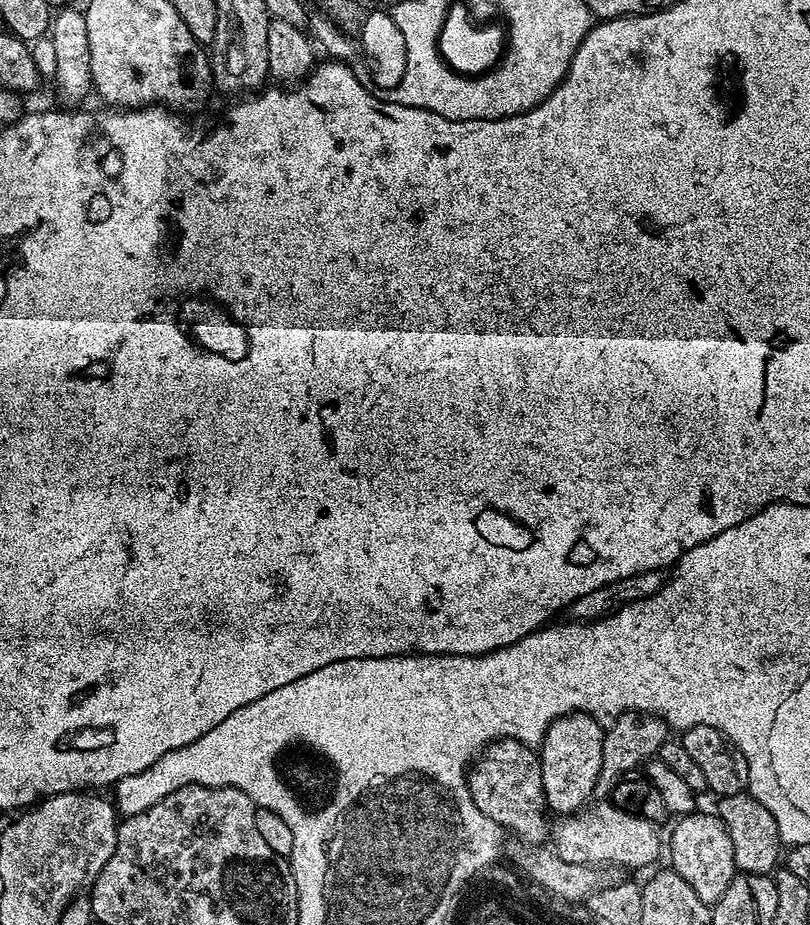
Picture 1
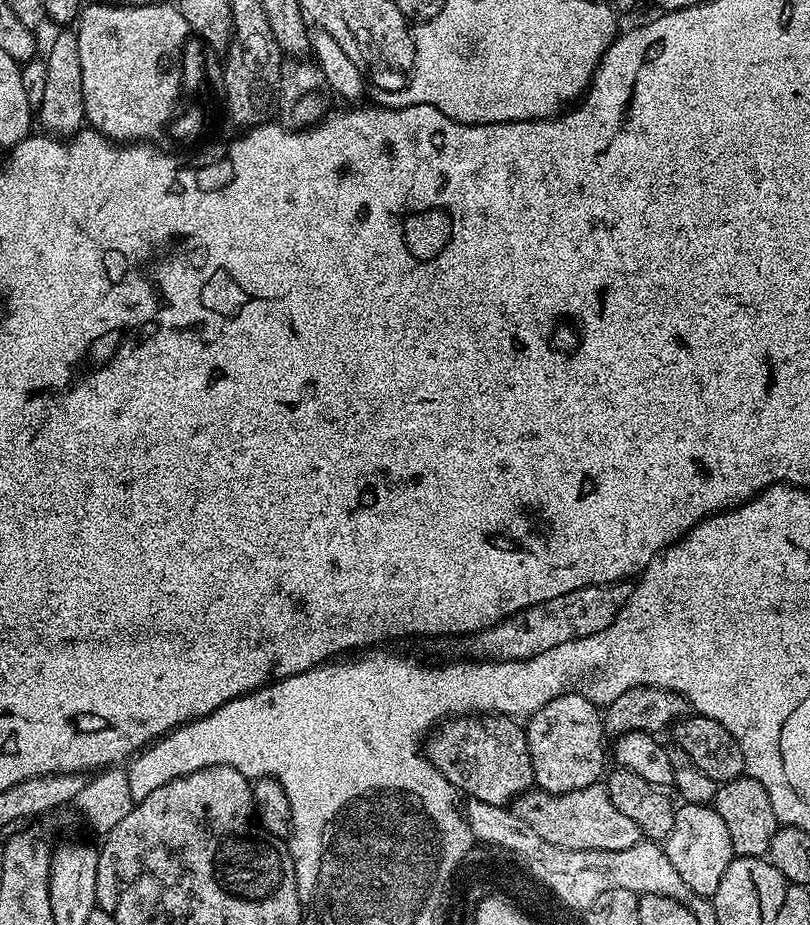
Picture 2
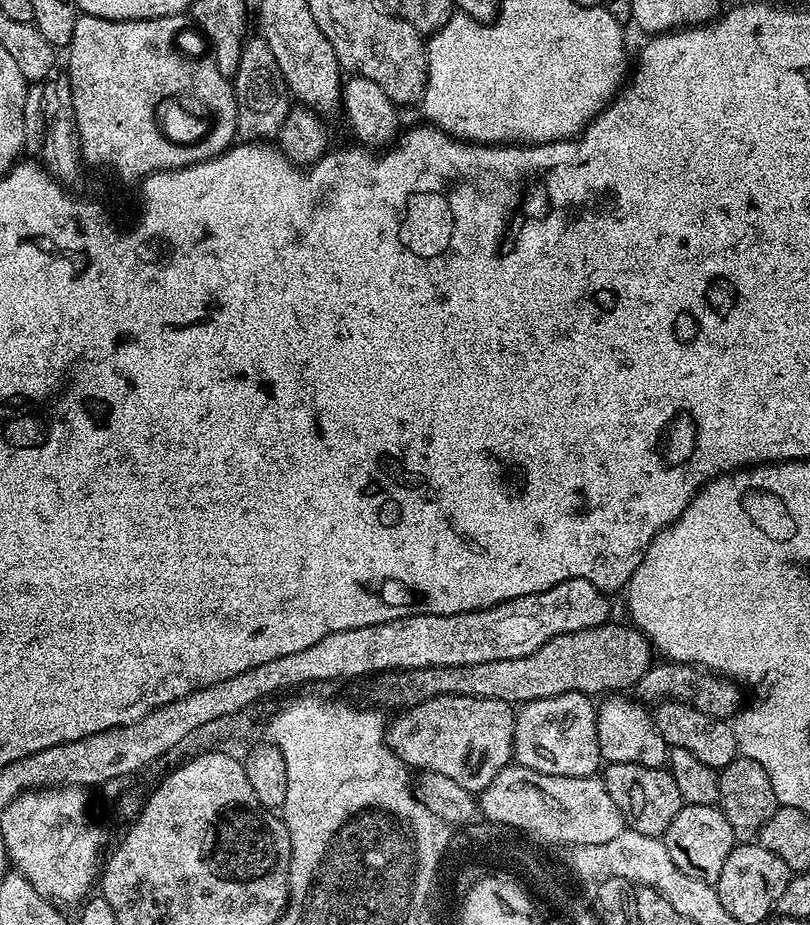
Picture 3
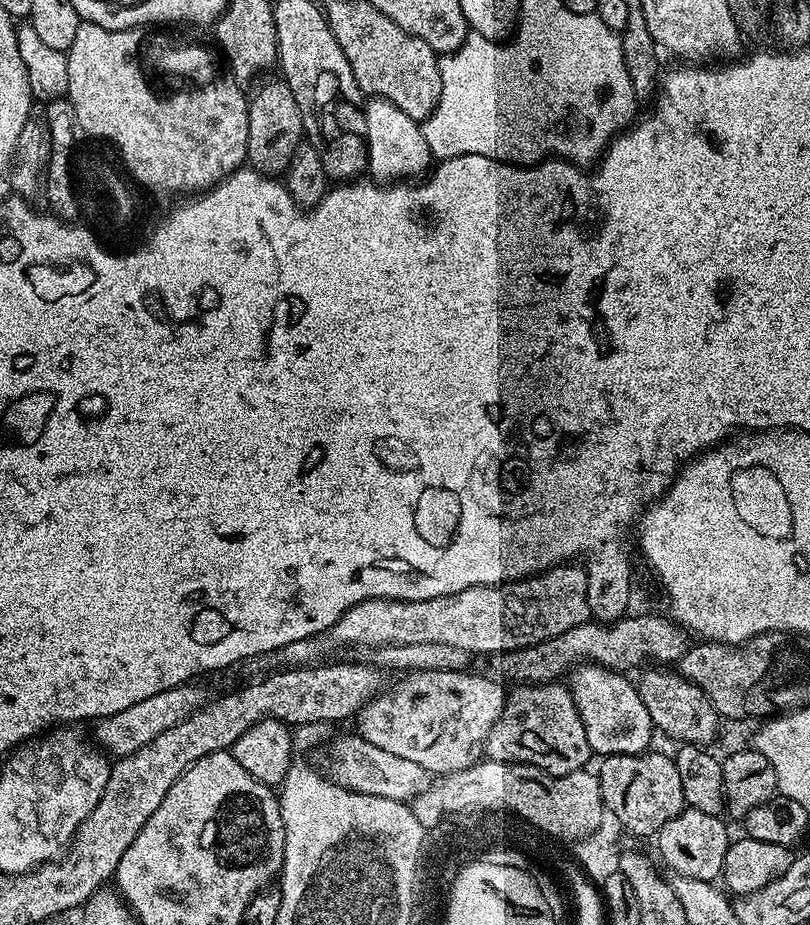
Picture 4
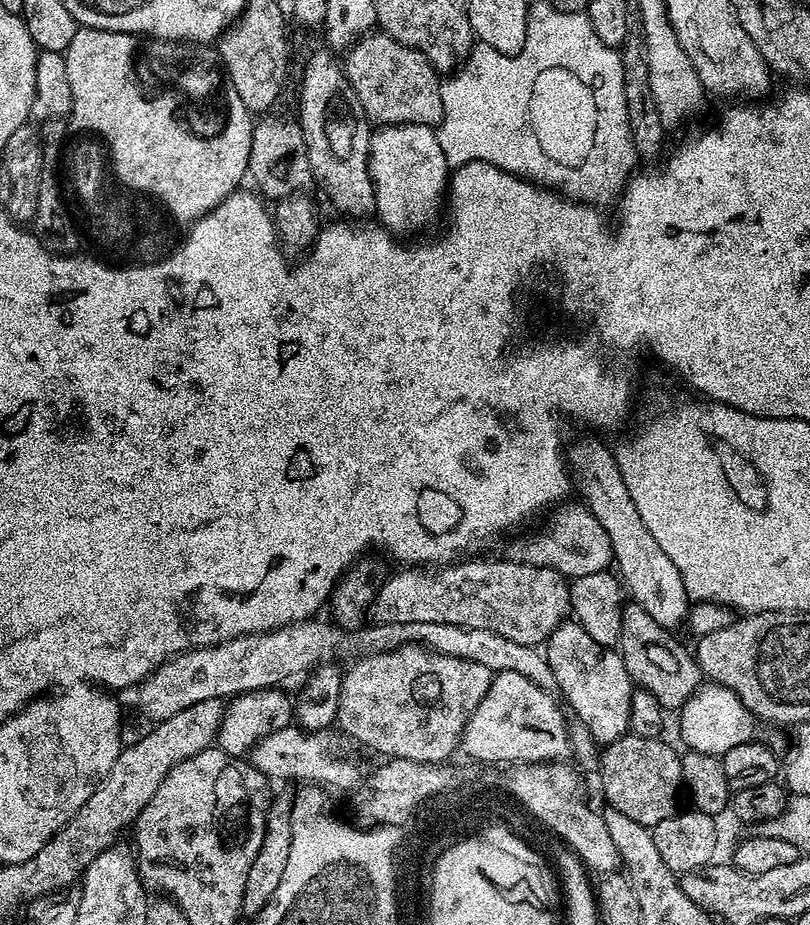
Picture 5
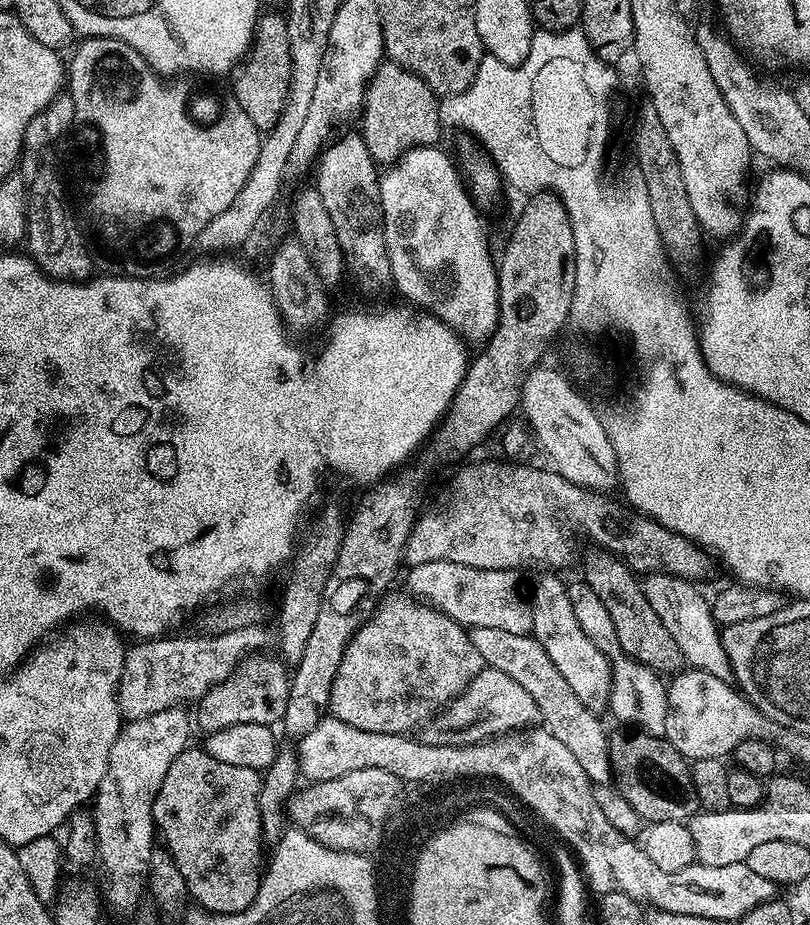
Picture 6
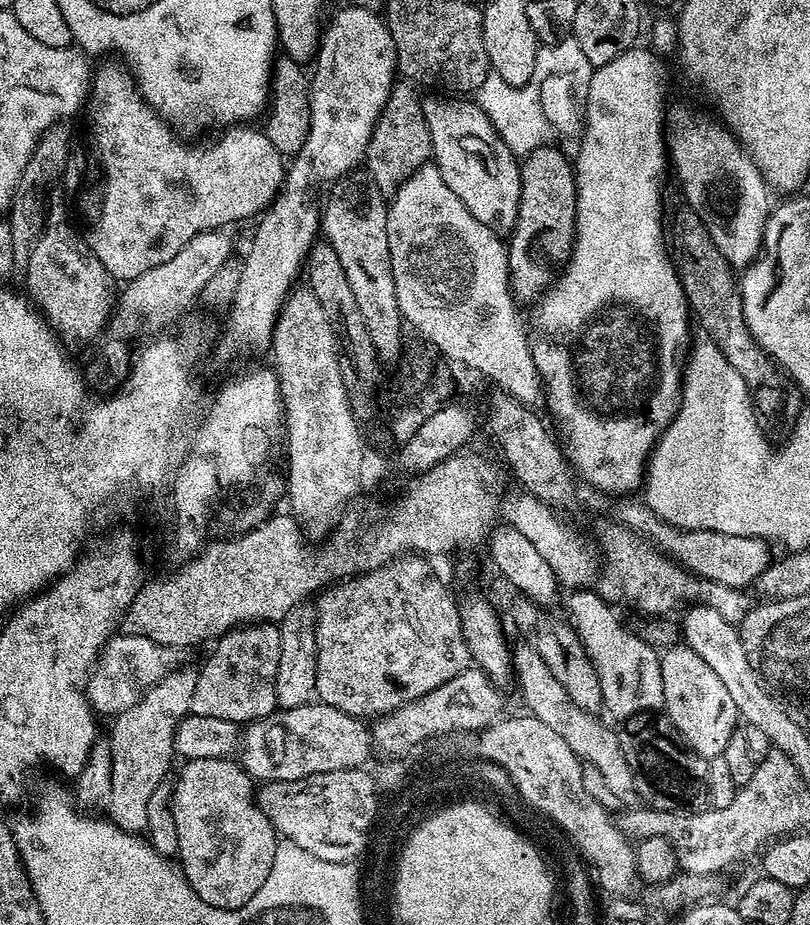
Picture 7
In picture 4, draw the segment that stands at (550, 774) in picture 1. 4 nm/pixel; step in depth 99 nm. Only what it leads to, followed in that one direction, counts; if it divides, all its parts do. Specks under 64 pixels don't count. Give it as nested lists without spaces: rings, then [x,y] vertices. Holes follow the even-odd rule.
[[[563,683],[524,684],[507,693],[500,717],[484,739],[483,751],[487,759],[507,764],[529,764],[549,772],[551,776],[565,776],[579,772],[590,757],[586,730],[574,706],[574,698]]]

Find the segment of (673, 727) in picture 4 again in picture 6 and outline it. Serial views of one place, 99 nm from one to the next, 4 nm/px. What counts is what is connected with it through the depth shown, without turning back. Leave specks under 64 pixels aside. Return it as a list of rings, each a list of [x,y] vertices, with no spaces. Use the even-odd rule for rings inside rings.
[[[595,546],[589,549],[589,552],[585,551],[582,556],[583,583],[588,584],[594,594],[598,594],[598,598],[602,598],[614,622],[614,630],[618,633],[618,642],[624,653],[661,674],[675,674],[681,671],[682,657],[678,645],[675,644],[670,630],[662,626],[662,618],[658,618],[654,606],[650,606],[641,577],[613,552]]]

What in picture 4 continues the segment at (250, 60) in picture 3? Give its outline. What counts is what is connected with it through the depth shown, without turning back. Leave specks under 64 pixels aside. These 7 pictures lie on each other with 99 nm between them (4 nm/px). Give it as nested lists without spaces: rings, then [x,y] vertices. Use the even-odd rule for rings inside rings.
[[[276,78],[262,85],[254,94],[251,93],[247,110],[247,163],[255,171],[265,174],[283,173],[294,158],[294,150],[298,150],[303,136],[301,111],[287,83]]]

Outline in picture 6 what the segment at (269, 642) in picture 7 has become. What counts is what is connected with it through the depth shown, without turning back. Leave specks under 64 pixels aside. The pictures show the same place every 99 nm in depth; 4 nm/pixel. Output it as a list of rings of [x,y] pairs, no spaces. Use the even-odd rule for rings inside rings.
[[[249,654],[221,684],[211,688],[199,700],[197,708],[200,709],[194,712],[194,716],[198,724],[200,719],[205,733],[217,732],[239,724],[276,726],[283,721],[288,701],[290,672],[275,655],[264,655],[268,654]]]

